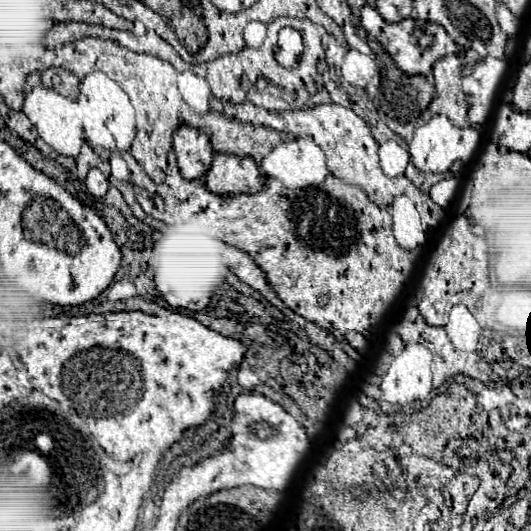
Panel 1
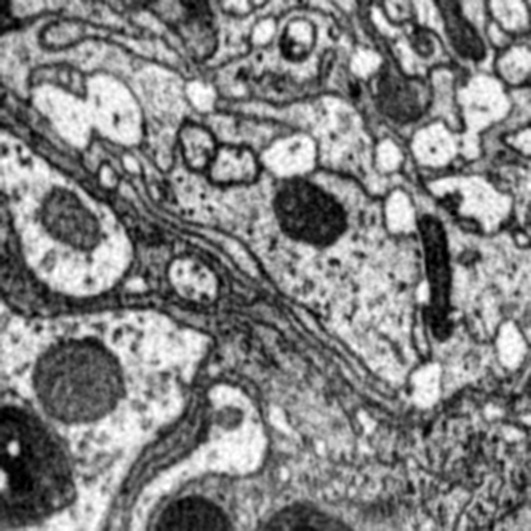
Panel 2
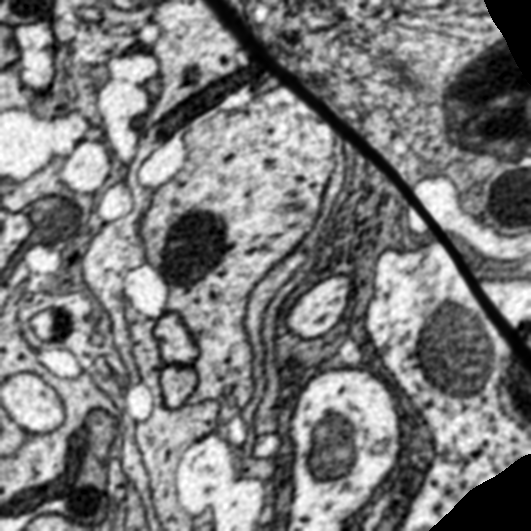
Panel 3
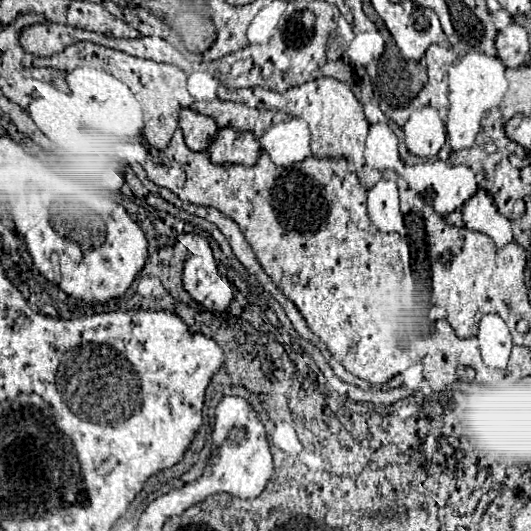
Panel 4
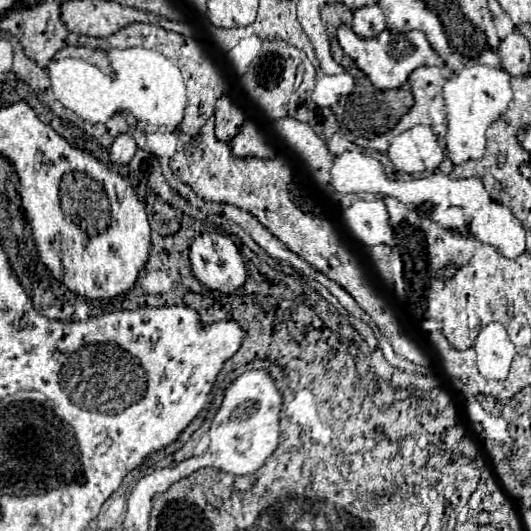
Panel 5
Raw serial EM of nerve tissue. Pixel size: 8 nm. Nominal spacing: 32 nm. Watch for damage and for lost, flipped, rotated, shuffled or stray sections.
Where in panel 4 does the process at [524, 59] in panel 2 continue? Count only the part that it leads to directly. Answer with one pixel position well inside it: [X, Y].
[512, 44]

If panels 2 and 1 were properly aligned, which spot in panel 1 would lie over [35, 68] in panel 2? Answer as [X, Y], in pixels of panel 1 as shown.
[28, 71]

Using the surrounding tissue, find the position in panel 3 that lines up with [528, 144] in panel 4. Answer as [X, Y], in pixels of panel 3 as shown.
[48, 51]

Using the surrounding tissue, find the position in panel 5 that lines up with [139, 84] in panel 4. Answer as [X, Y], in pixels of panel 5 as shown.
[190, 67]

